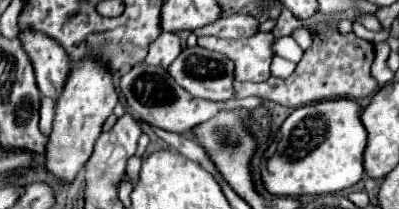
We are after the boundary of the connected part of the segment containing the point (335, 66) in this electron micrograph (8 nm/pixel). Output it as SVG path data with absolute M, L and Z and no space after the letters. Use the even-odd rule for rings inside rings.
M323 22L317 26L317 32L313 34L313 46L305 50L303 60L297 64L295 72L289 78L271 76L269 80L259 84L235 80L233 100L259 96L263 100L271 100L287 108L299 108L303 104L313 104L313 102L333 100L333 98L355 98L355 100L365 98L379 88L377 80L371 76L373 60L375 60L373 44L357 38L353 32L347 36L341 36L331 24Z

